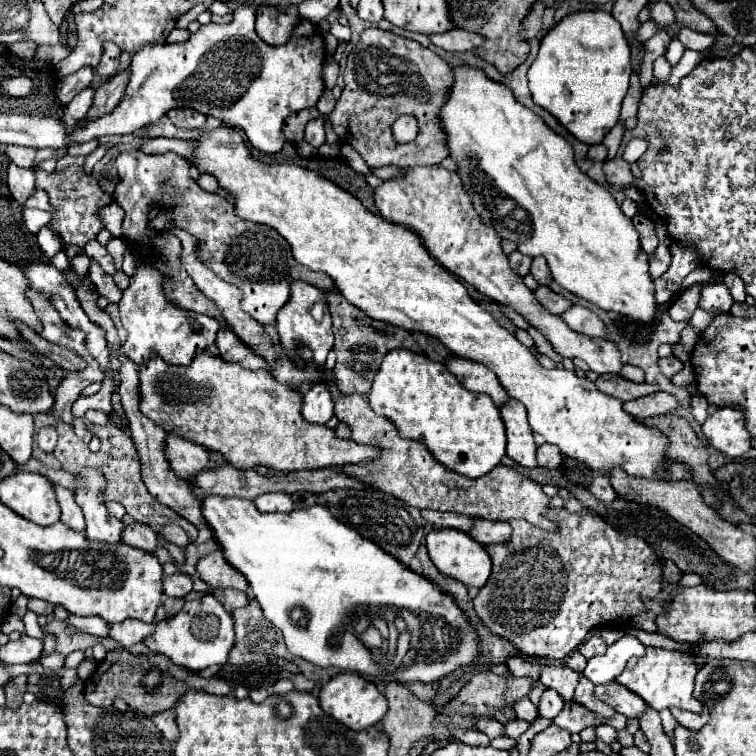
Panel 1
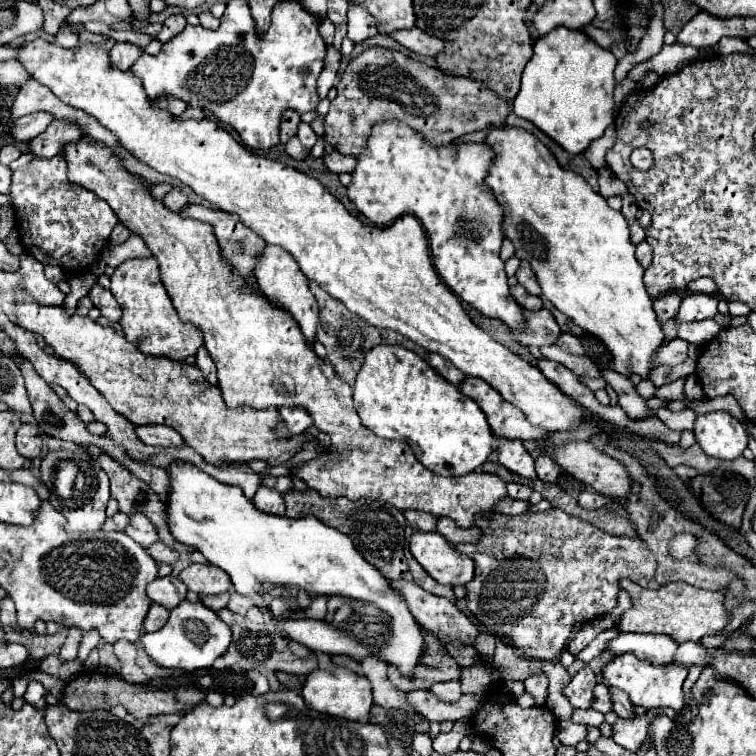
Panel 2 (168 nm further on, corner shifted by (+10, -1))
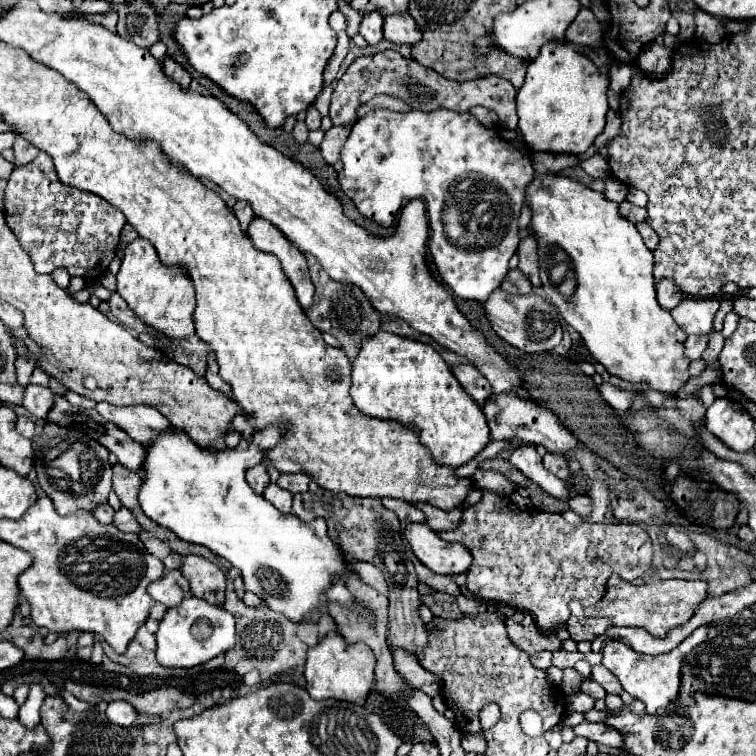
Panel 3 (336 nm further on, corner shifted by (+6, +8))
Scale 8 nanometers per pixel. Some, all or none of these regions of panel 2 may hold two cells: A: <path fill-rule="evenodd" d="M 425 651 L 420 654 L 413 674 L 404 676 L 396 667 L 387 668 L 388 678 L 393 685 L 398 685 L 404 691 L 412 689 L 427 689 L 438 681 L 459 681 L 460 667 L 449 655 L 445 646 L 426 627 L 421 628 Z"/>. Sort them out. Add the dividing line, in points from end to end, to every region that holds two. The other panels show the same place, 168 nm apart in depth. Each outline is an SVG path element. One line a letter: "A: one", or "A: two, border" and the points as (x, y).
A: one

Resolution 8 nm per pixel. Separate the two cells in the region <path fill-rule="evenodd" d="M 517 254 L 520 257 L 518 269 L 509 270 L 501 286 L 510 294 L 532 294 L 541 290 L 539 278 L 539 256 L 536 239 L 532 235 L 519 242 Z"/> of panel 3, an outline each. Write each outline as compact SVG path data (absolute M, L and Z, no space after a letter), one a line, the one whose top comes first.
M530 235L526 239L521 240L517 254L520 257L518 269L530 280L536 291L540 291L541 280L539 278L539 256L536 239Z
M520 269L509 270L501 286L503 290L510 294L532 294L536 289Z

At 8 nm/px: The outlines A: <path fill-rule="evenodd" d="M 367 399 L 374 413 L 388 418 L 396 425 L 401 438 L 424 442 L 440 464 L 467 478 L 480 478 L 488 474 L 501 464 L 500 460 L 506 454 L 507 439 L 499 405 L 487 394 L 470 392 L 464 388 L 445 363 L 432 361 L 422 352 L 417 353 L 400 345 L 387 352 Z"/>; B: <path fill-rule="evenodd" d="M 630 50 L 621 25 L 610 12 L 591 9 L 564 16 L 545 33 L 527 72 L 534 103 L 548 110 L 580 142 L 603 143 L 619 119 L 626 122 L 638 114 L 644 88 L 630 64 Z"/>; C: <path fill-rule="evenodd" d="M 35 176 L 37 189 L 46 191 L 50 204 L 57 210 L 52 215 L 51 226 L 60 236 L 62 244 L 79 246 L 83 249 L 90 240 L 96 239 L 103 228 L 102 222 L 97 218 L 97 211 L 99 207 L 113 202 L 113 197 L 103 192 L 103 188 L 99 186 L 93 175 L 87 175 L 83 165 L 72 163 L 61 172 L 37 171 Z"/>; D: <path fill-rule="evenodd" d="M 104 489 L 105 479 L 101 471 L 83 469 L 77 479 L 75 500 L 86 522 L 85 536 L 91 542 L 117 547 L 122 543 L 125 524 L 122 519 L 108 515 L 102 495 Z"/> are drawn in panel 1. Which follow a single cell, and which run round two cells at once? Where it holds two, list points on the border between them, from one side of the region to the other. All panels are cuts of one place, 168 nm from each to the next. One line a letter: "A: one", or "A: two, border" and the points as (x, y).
A: one
B: two, border (633, 72), (629, 76), (629, 84), (621, 100), (620, 118)
C: one
D: one

